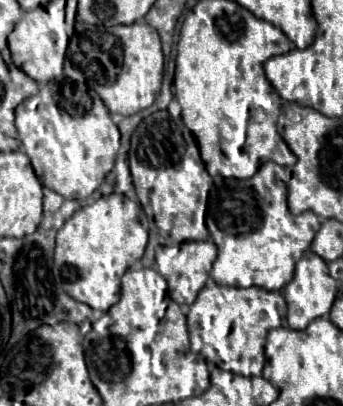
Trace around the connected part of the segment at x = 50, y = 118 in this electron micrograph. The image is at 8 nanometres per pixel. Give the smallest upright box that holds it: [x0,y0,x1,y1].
[16,90,120,200]

